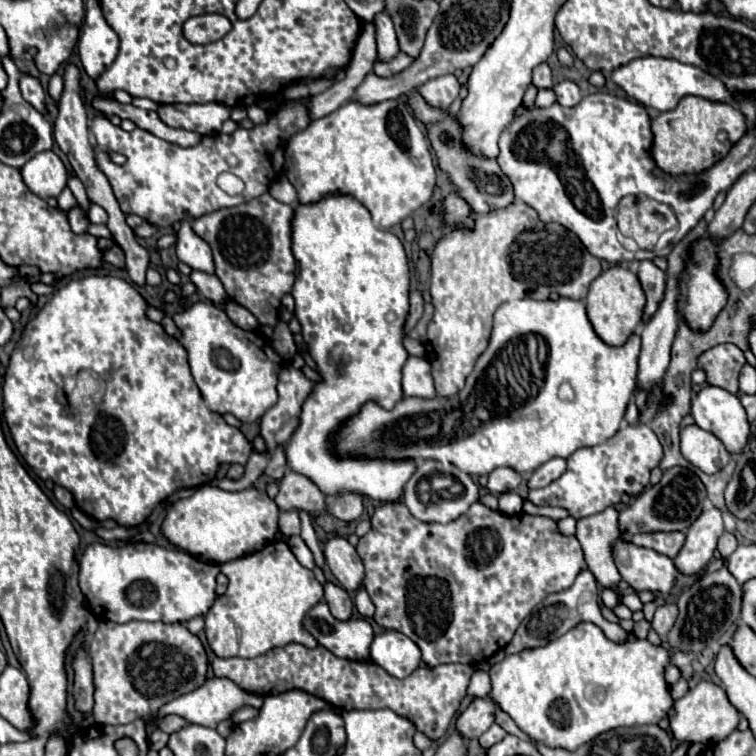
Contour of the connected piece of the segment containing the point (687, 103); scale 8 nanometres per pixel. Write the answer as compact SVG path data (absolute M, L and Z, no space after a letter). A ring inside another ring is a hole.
M685 96L675 110L661 112L651 120L651 132L653 132L653 144L649 148L651 158L665 174L677 176L703 172L717 164L719 160L723 160L729 148L747 132L747 124L741 110L731 104L719 104L697 96ZM719 132L727 132L725 142L717 138Z

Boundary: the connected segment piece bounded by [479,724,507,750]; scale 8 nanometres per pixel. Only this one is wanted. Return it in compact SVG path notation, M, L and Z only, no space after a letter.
M493 724L481 738L479 738L479 744L481 744L481 748L485 748L485 750L489 750L495 742L499 742L499 740L503 740L507 736L507 732L501 728L501 726L497 726L497 724Z

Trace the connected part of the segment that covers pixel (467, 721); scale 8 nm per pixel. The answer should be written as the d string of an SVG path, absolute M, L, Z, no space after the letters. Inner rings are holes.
M475 698L469 708L457 718L455 728L457 732L465 738L479 738L491 724L493 724L493 716L495 716L495 702L491 702L491 698L483 700L483 698Z

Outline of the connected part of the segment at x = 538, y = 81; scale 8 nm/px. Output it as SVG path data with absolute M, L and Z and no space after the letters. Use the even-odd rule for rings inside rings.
M543 62L543 64L535 67L532 75L532 83L537 88L551 88L553 86L551 84L551 68L549 68L547 62Z

